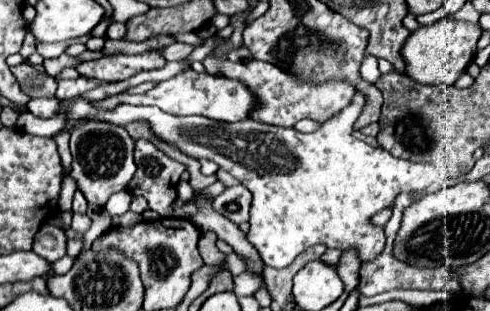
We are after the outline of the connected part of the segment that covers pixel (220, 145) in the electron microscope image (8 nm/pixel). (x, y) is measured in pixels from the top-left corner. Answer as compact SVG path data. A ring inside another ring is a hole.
M356 93L352 105L342 109L328 123L320 125L314 133L300 133L294 127L286 129L286 127L266 125L260 121L218 123L204 117L198 117L198 121L190 121L190 117L170 115L158 107L118 105L114 111L102 111L92 107L90 101L76 99L74 103L70 103L68 109L68 129L74 129L82 121L90 121L90 119L100 119L116 125L126 125L138 119L146 119L150 121L152 131L160 139L176 145L186 155L194 159L210 159L218 163L222 169L234 175L244 187L248 187L248 191L254 195L250 209L250 231L246 237L256 247L256 251L260 253L262 261L268 267L274 269L288 267L298 253L318 243L326 245L328 249L340 249L342 253L348 249L356 249L360 263L368 263L374 261L386 245L384 229L372 225L372 215L392 205L398 193L428 189L436 181L436 169L428 163L412 163L408 159L392 157L388 151L380 147L370 147L364 141L352 137L352 125L358 119L362 107L364 107L364 95Z

